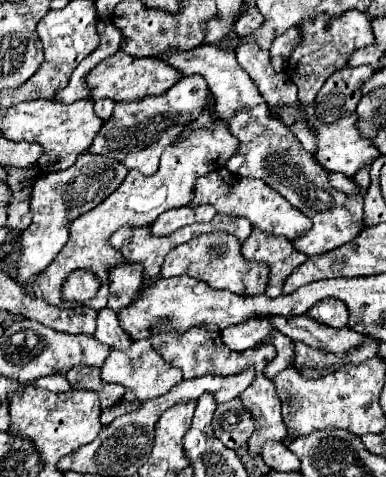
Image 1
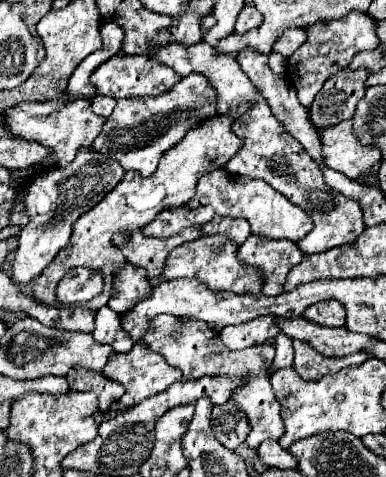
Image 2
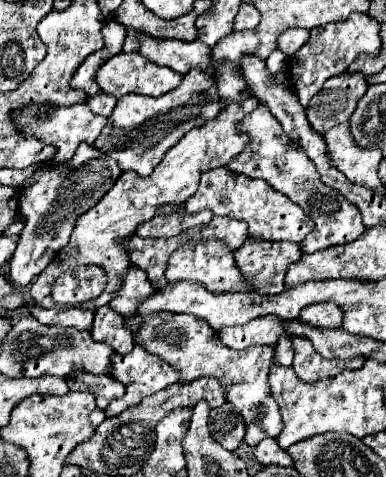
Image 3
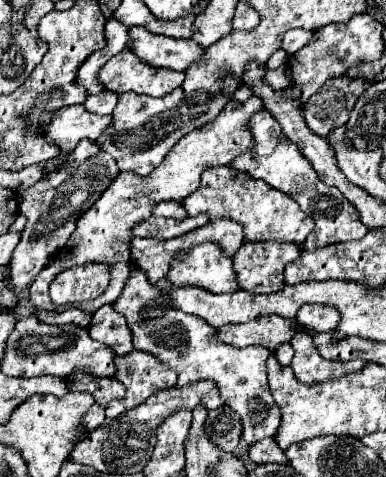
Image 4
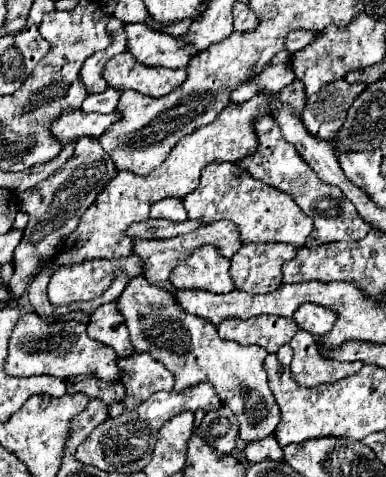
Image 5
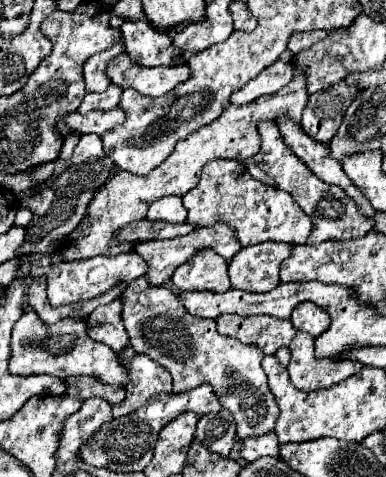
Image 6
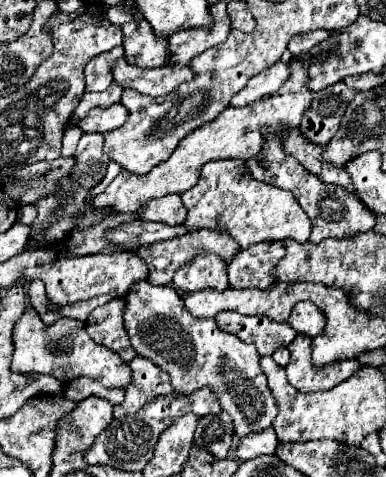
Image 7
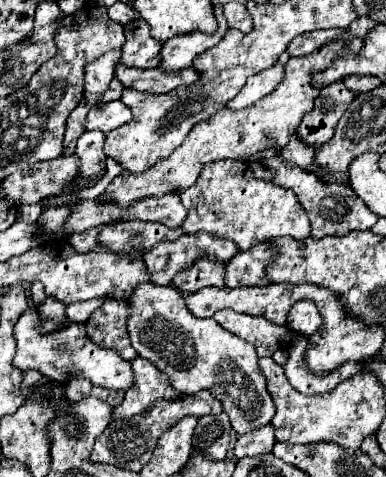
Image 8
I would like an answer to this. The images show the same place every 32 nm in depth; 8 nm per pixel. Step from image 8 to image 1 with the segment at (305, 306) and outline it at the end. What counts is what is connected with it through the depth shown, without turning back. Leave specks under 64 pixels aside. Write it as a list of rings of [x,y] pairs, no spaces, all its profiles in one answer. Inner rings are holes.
[[[328,298],[328,300],[322,300],[320,304],[314,304],[308,310],[308,316],[332,328],[344,328],[348,324],[348,308],[338,298]]]

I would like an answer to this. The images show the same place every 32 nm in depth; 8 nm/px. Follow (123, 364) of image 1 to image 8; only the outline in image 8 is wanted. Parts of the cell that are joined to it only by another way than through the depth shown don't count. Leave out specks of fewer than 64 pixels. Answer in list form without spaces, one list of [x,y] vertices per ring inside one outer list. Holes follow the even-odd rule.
[[[136,358],[132,362],[132,372],[134,372],[134,384],[128,388],[126,398],[122,404],[118,404],[112,412],[114,420],[134,416],[148,408],[158,398],[180,398],[180,394],[170,386],[170,380],[164,372],[160,372],[150,360],[146,358]]]

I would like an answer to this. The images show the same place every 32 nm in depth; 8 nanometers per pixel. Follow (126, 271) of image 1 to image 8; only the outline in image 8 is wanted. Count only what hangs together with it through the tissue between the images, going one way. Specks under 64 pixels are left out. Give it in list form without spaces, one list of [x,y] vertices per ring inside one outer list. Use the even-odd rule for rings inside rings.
[[[152,282],[138,284],[128,298],[128,304],[130,314],[126,324],[134,350],[138,356],[148,358],[166,372],[176,392],[192,394],[210,388],[222,402],[224,412],[232,420],[232,428],[240,436],[270,424],[276,406],[268,394],[266,378],[258,368],[254,344],[224,332],[214,318],[192,316],[184,304],[184,296],[172,286],[154,286]]]

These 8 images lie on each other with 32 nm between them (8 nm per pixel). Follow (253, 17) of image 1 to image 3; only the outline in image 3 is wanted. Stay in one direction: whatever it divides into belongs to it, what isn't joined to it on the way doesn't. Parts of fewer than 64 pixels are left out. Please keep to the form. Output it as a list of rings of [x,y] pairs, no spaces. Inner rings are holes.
[[[242,4],[240,12],[236,14],[236,20],[234,20],[234,30],[242,32],[242,30],[256,28],[260,24],[260,20],[262,20],[262,16],[252,4]]]

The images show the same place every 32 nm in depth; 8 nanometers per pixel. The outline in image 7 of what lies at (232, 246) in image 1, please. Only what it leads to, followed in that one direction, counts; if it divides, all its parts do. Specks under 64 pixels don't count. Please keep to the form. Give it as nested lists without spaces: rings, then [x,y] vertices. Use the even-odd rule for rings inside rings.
[[[214,252],[200,254],[192,262],[184,264],[180,270],[176,270],[172,284],[182,292],[192,292],[192,290],[196,292],[196,290],[204,290],[204,288],[222,292],[228,288],[226,262]]]

